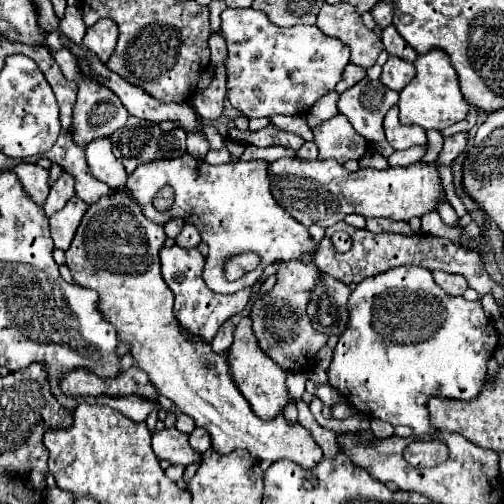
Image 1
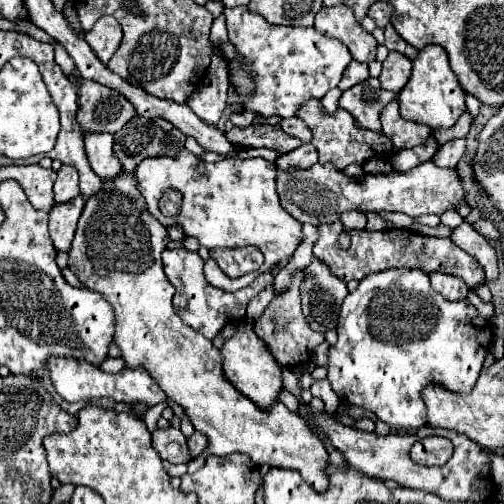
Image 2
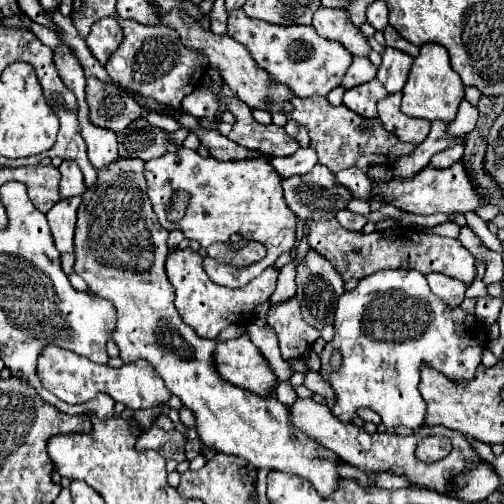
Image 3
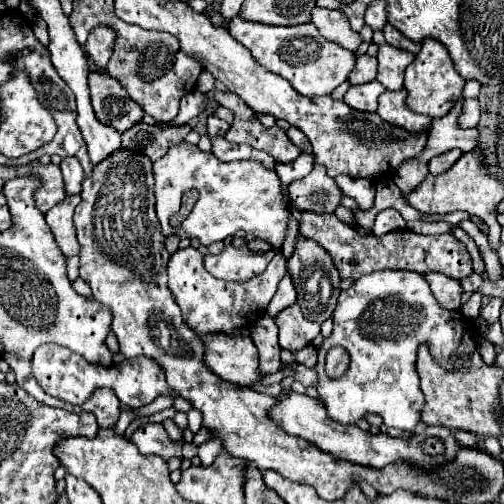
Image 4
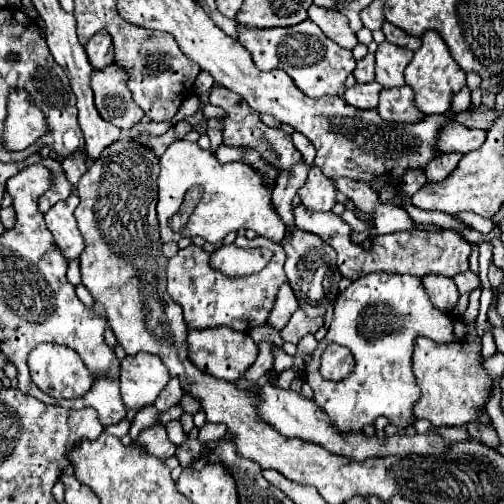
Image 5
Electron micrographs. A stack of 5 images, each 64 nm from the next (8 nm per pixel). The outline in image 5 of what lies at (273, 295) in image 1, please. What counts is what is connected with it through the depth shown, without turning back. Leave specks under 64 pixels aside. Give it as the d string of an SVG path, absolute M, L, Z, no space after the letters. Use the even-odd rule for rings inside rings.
M298 308L298 310L292 314L292 318L290 318L290 322L286 324L286 328L284 328L280 334L282 334L282 340L298 344L298 340L300 340L304 334L316 332L316 330L320 328L320 324L322 324L322 320L310 320L310 318L302 312L302 308Z

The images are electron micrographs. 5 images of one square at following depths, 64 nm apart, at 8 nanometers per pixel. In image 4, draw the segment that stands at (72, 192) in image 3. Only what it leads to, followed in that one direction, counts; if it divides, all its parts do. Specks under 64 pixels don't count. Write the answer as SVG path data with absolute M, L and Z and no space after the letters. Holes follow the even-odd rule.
M64 158L62 164L62 174L64 174L64 182L66 182L66 192L68 194L78 194L80 192L80 182L84 178L84 170L80 166L80 160L74 158Z

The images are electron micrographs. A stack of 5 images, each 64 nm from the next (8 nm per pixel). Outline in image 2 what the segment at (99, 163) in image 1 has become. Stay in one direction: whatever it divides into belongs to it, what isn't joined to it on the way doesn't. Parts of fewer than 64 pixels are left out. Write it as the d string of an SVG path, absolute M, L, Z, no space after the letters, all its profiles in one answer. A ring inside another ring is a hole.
M86 132L86 156L90 160L92 170L102 178L112 178L122 172L122 164L114 154L114 138L112 134Z

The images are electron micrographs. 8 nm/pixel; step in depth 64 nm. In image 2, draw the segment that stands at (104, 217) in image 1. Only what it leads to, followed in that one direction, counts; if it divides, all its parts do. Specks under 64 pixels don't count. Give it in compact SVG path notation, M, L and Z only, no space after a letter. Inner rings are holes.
M122 172L114 178L104 178L100 192L96 192L86 200L72 242L68 268L80 278L80 282L86 288L100 292L112 304L116 314L114 344L120 348L126 366L130 368L144 366L150 372L150 376L160 384L160 388L168 394L168 398L172 398L176 404L180 404L186 410L186 416L192 420L194 428L208 438L206 450L187 464L187 472L193 474L199 470L205 464L206 458L212 454L228 456L238 452L238 454L246 454L256 466L268 464L268 466L296 470L316 492L326 492L330 486L326 474L329 455L321 440L306 425L302 416L290 412L282 402L274 402L270 410L262 410L258 404L246 398L240 390L236 390L226 380L222 372L220 350L212 344L212 340L204 338L200 332L186 326L180 320L180 316L176 316L176 310L172 306L174 288L162 270L162 252L166 250L166 244L168 244L168 230L160 226L154 220L154 216L148 212L146 200L138 190L136 174Z

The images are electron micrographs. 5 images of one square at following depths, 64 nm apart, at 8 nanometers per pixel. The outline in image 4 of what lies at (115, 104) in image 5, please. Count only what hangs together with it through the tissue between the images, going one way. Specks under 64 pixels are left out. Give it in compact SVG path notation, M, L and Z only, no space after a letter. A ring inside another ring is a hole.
M94 70L88 84L92 92L92 108L98 120L116 128L118 132L126 132L142 120L142 108L130 100L126 88L114 76Z

